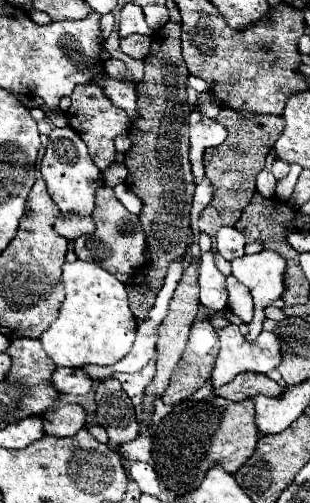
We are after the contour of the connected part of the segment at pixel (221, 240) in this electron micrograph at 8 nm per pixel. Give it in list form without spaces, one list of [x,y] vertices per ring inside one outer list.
[[[224,226],[218,234],[216,234],[216,246],[220,250],[220,254],[226,258],[226,260],[232,260],[232,258],[238,258],[244,254],[244,234],[238,232],[236,228],[232,226]]]

